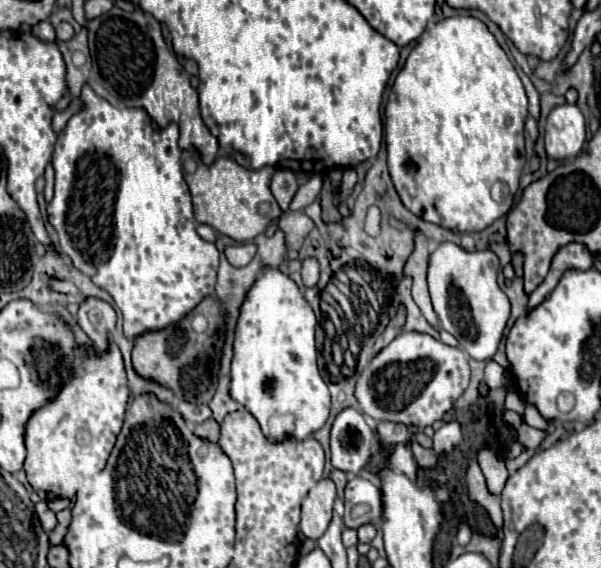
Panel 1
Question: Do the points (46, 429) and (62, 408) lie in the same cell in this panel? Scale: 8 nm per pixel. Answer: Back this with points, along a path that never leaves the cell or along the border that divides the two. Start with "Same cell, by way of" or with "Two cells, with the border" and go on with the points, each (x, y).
Same cell, by way of (50, 419)

